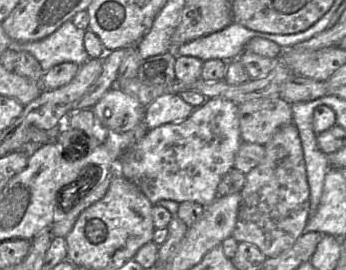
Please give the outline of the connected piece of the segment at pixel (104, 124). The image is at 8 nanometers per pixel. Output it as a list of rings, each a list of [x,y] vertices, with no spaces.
[[[114,86],[92,108],[97,128],[118,133],[133,131],[143,121],[145,107]]]

